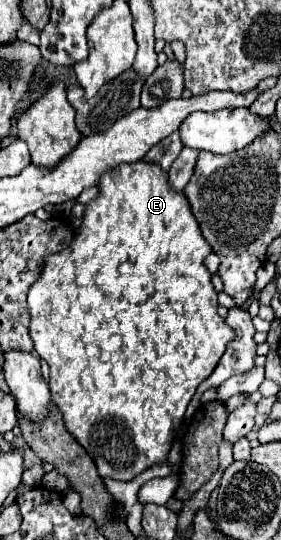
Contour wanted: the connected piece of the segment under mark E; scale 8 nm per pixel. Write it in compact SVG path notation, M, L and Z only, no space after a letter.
M133 162L133 164L119 164L117 168L105 172L99 178L99 194L95 200L85 204L83 224L73 238L73 242L49 256L41 268L41 274L37 282L29 288L27 296L27 308L31 314L29 322L29 336L33 340L35 352L51 366L51 400L59 406L65 418L67 430L77 438L77 442L87 450L87 454L93 458L99 476L115 478L115 480L133 480L137 474L147 470L149 466L167 460L167 454L171 450L171 440L175 428L181 424L187 404L191 402L197 386L215 370L219 358L225 352L225 346L235 338L233 330L225 324L225 320L217 314L217 292L211 284L211 274L205 268L205 258L213 252L211 246L201 236L199 224L191 214L191 206L183 192L175 192L167 182L167 172L161 170L155 162Z

